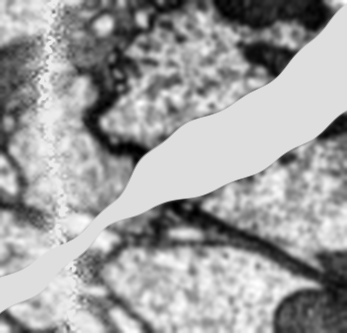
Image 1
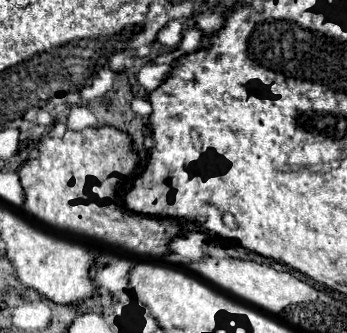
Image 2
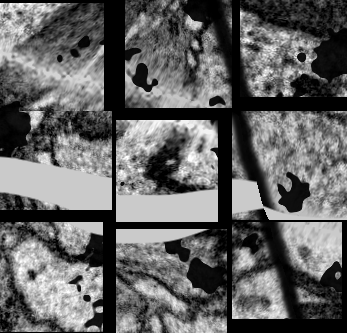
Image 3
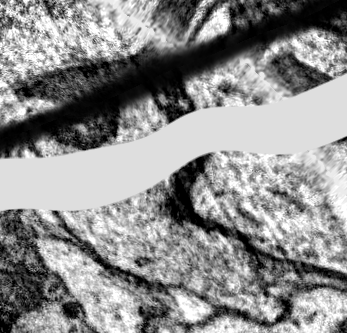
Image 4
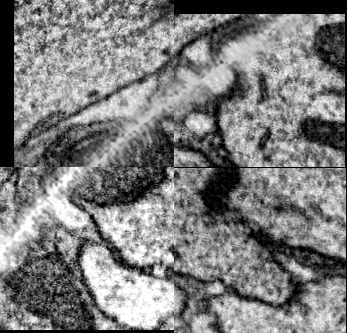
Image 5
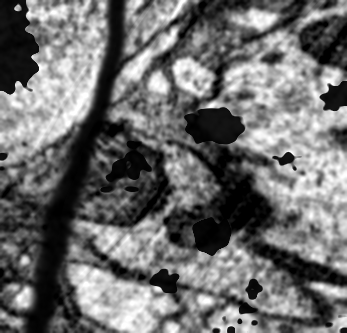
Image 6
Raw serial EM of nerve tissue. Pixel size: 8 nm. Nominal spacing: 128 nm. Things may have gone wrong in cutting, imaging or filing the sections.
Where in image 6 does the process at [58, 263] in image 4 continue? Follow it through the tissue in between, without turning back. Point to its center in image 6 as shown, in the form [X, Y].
[122, 303]

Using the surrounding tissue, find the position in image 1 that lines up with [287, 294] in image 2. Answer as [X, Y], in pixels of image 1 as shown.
[304, 291]

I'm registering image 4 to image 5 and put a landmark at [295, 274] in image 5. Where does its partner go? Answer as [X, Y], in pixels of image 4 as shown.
[307, 295]

